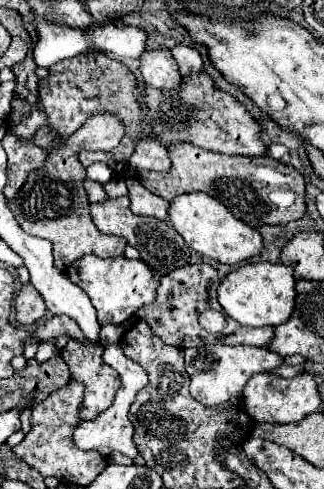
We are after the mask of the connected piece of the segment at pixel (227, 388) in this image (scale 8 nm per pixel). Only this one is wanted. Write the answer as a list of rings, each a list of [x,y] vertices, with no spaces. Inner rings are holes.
[[[204,345],[184,351],[186,371],[190,375],[190,393],[196,401],[204,405],[218,405],[224,401],[236,401],[242,397],[246,381],[254,373],[264,373],[266,369],[282,365],[282,357],[266,347],[254,345]]]

